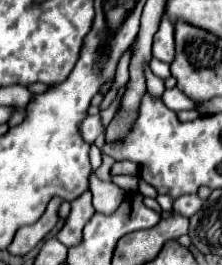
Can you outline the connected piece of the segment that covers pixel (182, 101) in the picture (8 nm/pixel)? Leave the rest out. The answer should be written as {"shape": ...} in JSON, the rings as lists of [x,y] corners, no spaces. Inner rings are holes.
{"shape":[[[173,87],[173,89],[165,89],[163,93],[163,103],[171,109],[171,111],[183,111],[183,109],[195,109],[195,101],[189,101],[189,97],[183,97],[183,93]]]}

